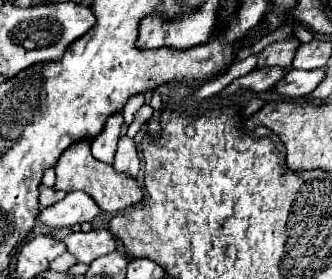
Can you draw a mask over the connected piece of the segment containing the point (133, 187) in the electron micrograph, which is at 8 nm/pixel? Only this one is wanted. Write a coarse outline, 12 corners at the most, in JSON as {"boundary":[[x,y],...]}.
{"boundary":[[70,145],[54,169],[60,191],[84,191],[104,213],[138,205],[136,179]]}

